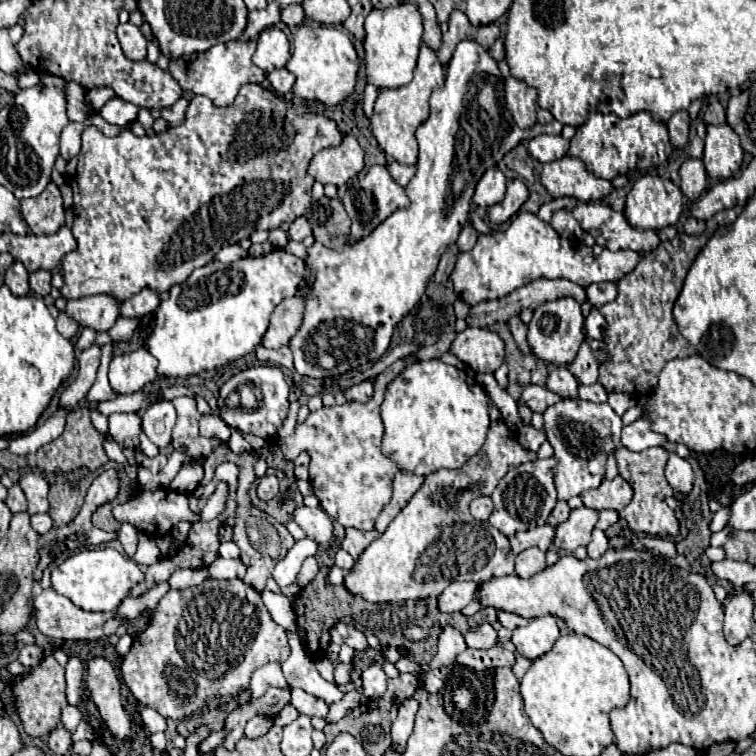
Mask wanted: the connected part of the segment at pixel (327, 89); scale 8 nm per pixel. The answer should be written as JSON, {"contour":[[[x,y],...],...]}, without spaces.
{"contour":[[[302,24],[294,34],[294,52],[286,64],[286,70],[296,76],[292,92],[304,100],[316,100],[324,106],[336,106],[352,94],[358,72],[358,54],[348,34],[334,26]]]}

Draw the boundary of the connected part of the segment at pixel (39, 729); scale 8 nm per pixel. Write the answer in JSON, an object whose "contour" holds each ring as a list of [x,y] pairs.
{"contour":[[[54,656],[42,658],[36,666],[30,668],[28,674],[24,674],[20,680],[12,682],[12,694],[16,702],[16,712],[22,720],[24,732],[32,738],[40,738],[50,734],[58,724],[60,724],[60,714],[62,708],[68,704],[66,702],[66,680],[64,680],[64,668],[54,660]]]}

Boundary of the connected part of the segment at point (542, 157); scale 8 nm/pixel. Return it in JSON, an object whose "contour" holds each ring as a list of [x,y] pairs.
{"contour":[[[536,136],[528,140],[528,152],[534,160],[546,164],[552,160],[560,160],[566,156],[568,152],[568,140],[564,140],[562,136]]]}

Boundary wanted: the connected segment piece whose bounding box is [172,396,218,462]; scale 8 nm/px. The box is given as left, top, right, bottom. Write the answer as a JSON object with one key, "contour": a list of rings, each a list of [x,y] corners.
{"contour":[[[180,396],[172,400],[178,420],[172,430],[172,446],[174,450],[184,450],[186,460],[204,460],[212,454],[212,450],[218,446],[214,444],[214,438],[204,438],[200,434],[198,422],[200,422],[200,412],[196,408],[196,400],[190,396]]]}

